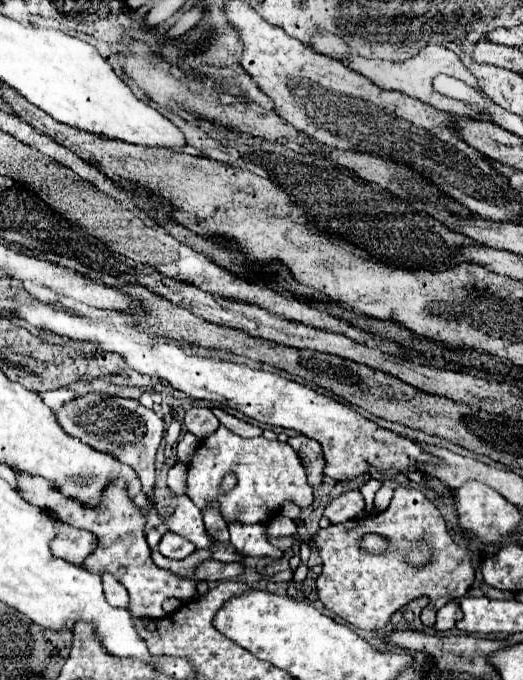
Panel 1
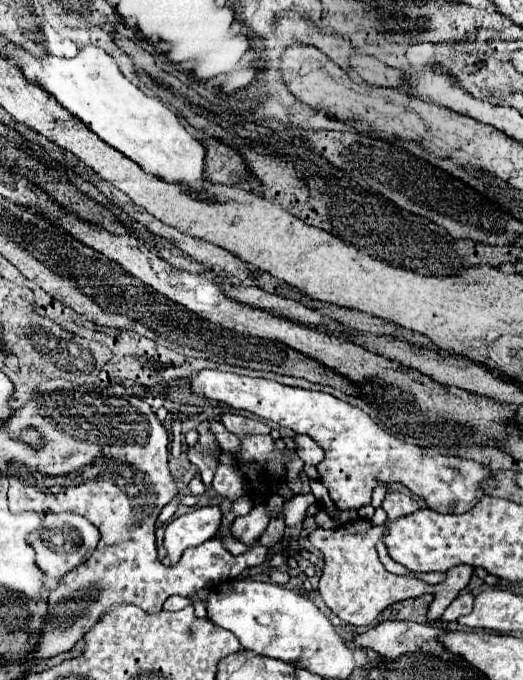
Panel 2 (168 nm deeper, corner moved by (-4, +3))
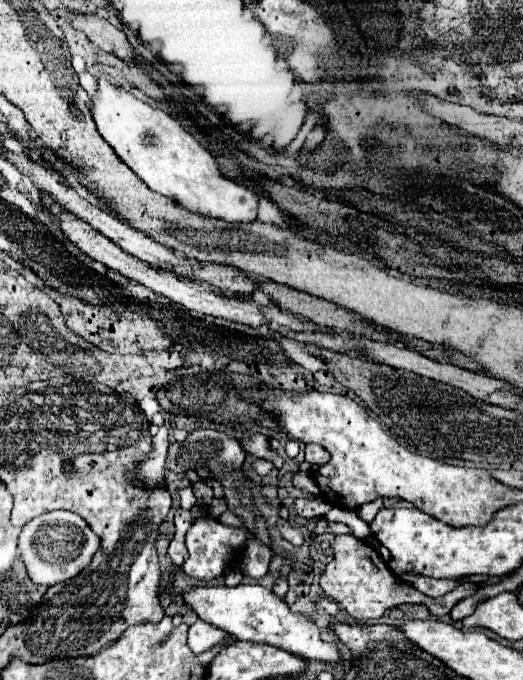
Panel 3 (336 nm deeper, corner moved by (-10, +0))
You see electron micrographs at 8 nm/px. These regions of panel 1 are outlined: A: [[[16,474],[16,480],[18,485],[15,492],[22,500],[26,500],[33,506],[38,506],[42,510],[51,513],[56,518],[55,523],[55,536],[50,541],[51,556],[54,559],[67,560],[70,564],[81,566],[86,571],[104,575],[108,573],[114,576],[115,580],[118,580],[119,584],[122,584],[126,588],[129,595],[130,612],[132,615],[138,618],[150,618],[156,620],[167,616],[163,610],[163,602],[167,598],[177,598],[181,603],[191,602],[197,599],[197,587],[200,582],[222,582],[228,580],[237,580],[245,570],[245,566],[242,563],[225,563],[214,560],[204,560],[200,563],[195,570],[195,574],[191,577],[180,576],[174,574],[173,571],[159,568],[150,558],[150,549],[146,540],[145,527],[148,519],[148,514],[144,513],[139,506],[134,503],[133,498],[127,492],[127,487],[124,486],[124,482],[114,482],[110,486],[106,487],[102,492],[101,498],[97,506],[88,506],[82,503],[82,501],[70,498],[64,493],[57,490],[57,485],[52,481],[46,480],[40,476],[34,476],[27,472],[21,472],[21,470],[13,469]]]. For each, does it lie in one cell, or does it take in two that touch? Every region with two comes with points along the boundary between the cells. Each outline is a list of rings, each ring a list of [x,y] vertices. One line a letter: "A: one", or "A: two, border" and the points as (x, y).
A: two, border (57, 520), (76, 527), (85, 528), (95, 535), (95, 547), (83, 560), (82, 564)

